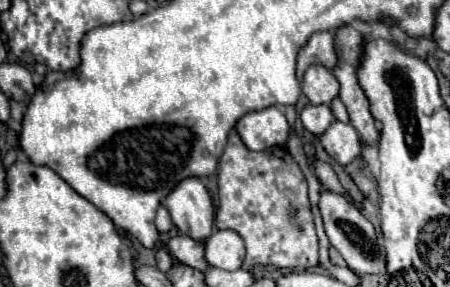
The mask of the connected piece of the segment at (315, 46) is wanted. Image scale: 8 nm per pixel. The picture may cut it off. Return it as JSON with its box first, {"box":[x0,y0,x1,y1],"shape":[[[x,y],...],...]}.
{"box":[296,31,336,79],"shape":[[[320,31],[312,33],[306,45],[298,51],[298,67],[296,67],[296,77],[302,79],[304,71],[310,65],[320,63],[326,69],[332,69],[336,65],[336,51],[334,51],[334,37],[330,31]]]}

